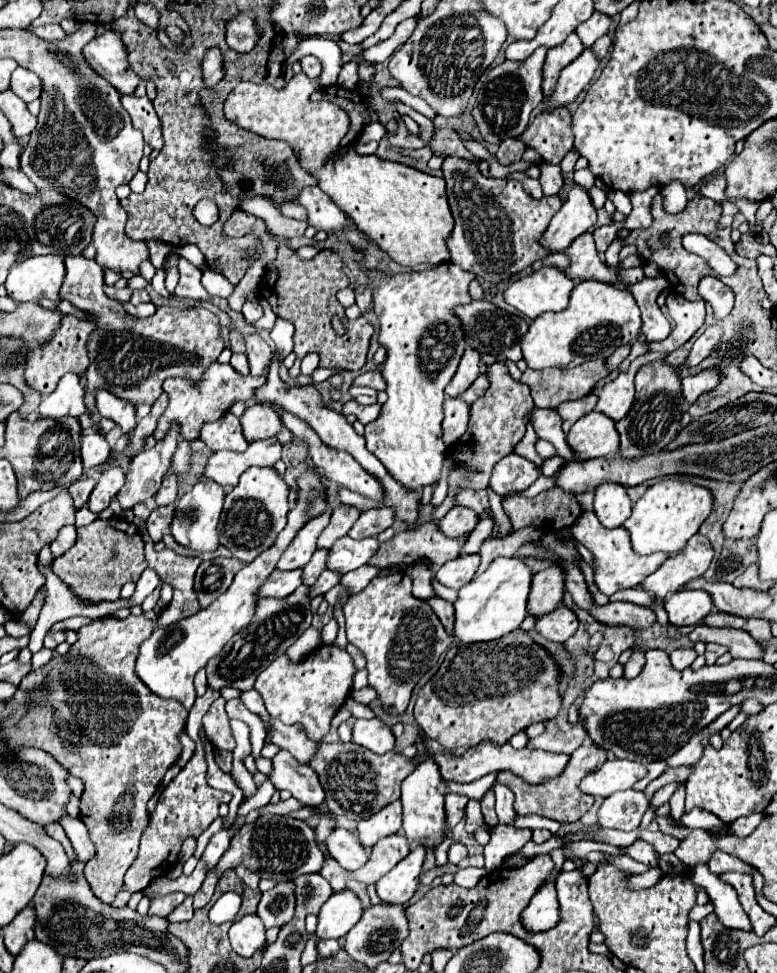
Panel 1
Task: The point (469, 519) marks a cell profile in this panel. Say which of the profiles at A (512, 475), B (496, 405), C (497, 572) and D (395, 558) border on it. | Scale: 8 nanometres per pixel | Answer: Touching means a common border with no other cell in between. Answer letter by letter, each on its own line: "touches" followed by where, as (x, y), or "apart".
A: apart
B: touches (445, 514)
C: apart
D: touches (446, 534)

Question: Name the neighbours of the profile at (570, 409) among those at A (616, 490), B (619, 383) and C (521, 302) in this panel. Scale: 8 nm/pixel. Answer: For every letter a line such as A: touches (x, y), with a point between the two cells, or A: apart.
A: apart
B: touches (597, 402)
C: apart

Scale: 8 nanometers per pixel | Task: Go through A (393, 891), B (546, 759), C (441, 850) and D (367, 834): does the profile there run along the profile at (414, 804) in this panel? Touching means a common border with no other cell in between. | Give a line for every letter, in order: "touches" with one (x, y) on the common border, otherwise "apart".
A: touches (425, 856)
B: touches (455, 780)
C: touches (433, 850)
D: touches (401, 814)

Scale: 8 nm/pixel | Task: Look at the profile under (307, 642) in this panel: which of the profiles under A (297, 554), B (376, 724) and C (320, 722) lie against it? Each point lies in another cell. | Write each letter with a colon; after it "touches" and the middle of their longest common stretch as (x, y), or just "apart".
A: apart
B: apart
C: touches (301, 658)

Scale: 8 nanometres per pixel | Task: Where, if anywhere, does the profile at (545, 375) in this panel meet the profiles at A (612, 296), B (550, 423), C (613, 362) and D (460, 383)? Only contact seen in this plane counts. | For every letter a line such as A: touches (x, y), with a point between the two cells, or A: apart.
A: touches (565, 367)
B: touches (546, 407)
C: touches (605, 366)
D: apart

